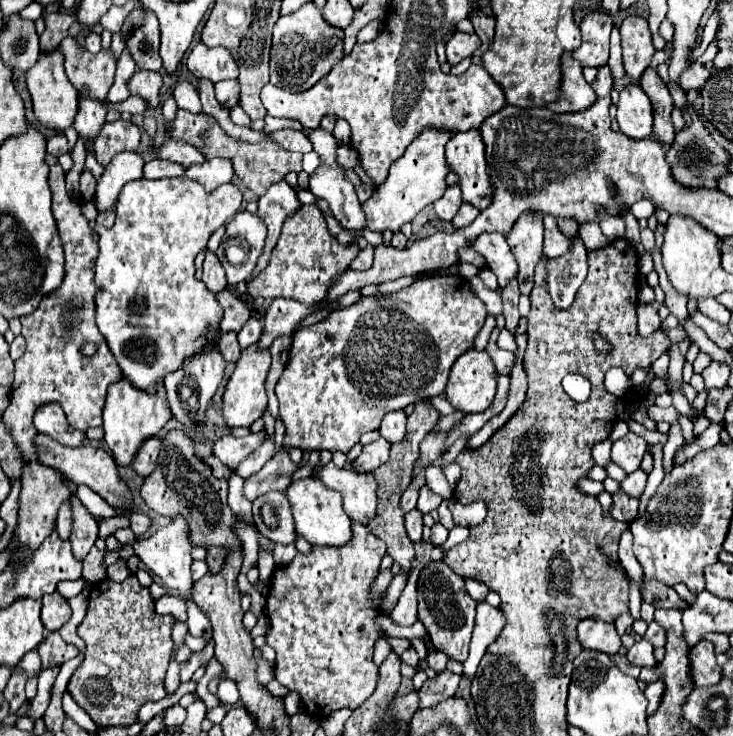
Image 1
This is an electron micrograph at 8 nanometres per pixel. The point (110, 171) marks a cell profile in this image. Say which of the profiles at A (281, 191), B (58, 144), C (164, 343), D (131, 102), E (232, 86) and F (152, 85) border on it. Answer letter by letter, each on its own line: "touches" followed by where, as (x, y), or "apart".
A: apart
B: apart
C: touches (123, 186)
D: apart
E: apart
F: apart

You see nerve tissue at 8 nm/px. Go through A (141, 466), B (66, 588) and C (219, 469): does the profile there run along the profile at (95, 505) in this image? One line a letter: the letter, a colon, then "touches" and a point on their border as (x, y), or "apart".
A: apart
B: apart
C: apart

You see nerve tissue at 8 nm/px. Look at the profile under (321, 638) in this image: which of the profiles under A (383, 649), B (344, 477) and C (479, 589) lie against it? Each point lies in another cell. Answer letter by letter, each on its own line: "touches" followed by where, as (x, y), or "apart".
A: touches (373, 651)
B: touches (360, 523)
C: apart

